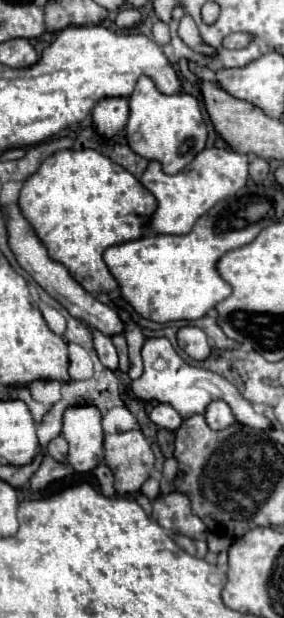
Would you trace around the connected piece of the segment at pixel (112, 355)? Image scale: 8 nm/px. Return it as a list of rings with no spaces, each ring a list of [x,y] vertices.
[[[93,330],[93,340],[95,340],[95,350],[97,350],[101,364],[115,372],[119,368],[119,360],[117,360],[117,350],[113,346],[113,340],[109,336],[103,336],[101,332],[95,332],[95,330]]]

